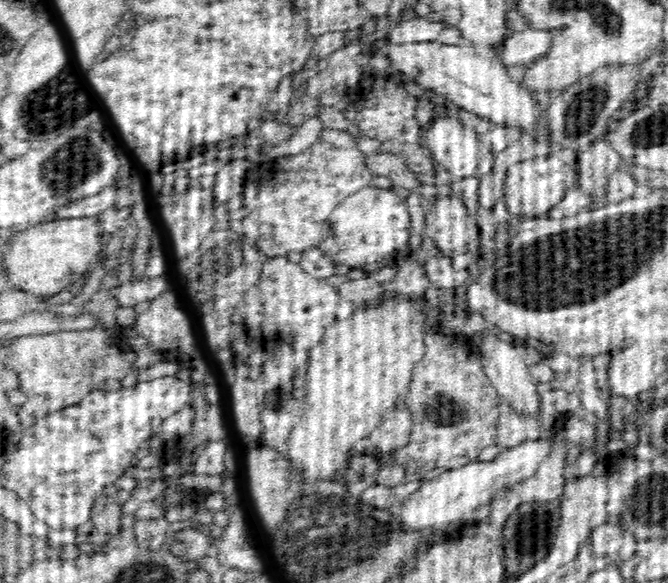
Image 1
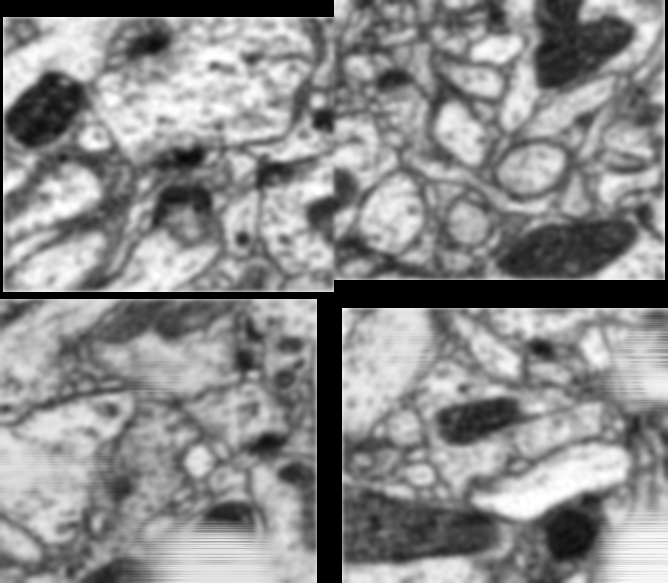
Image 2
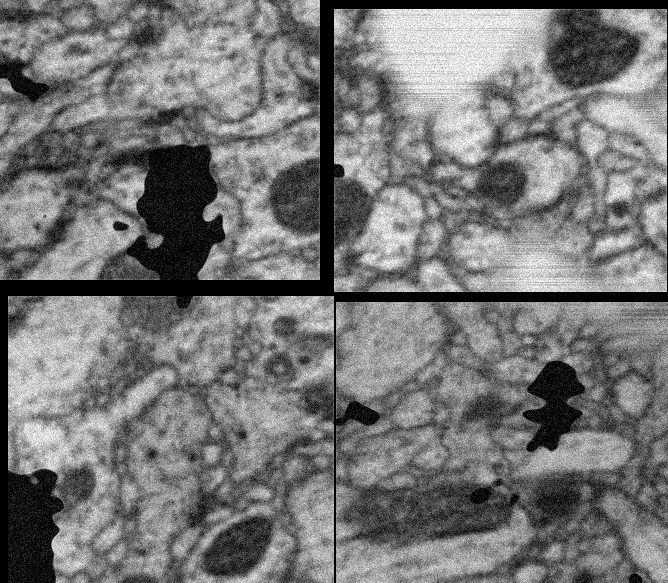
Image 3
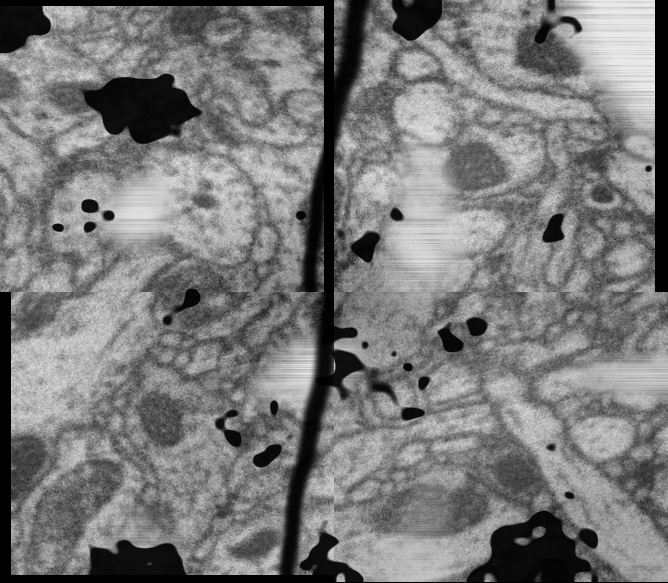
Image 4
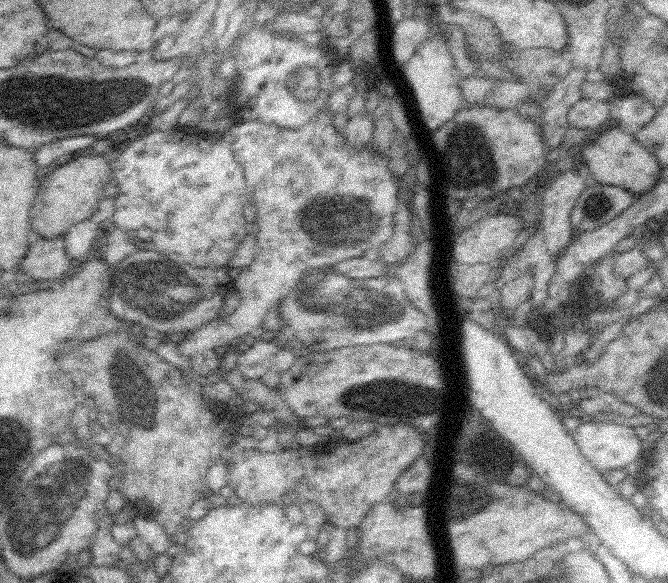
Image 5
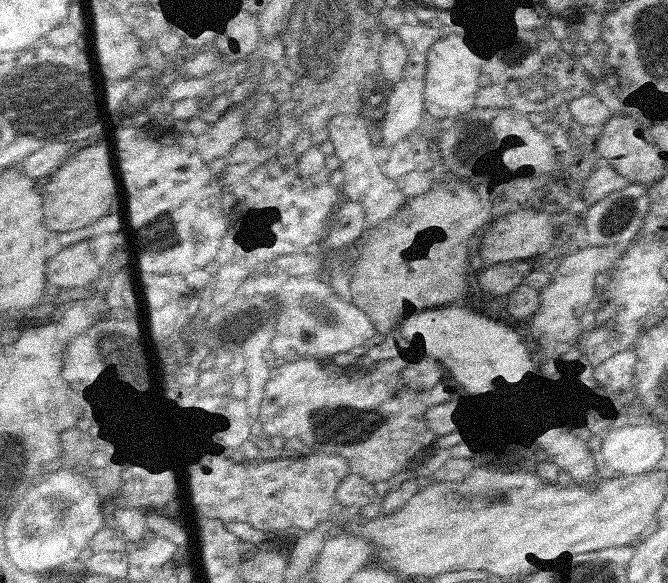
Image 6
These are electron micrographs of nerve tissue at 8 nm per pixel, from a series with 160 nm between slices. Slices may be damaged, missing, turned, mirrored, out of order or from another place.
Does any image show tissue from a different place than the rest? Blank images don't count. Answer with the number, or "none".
none

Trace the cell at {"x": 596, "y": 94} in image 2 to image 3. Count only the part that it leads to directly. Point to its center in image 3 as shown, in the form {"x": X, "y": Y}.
{"x": 565, "y": 127}

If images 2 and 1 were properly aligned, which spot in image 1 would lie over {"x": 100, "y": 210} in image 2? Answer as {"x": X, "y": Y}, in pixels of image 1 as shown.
{"x": 98, "y": 186}

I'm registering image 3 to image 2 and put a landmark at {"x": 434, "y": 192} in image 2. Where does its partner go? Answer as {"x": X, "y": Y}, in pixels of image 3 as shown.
{"x": 430, "y": 209}

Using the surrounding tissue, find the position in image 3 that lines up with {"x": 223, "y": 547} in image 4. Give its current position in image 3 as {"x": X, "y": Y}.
{"x": 194, "y": 554}

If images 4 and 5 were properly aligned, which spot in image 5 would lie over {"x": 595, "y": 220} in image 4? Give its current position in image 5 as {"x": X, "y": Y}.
{"x": 586, "y": 229}

